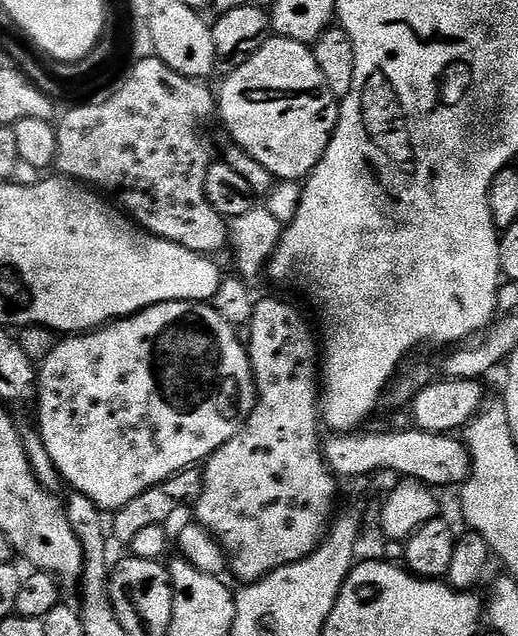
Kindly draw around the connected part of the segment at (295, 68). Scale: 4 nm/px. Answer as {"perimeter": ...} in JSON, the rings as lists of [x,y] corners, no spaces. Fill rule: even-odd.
{"perimeter":[[[272,35],[261,51],[249,59],[249,63],[241,63],[241,67],[226,74],[222,80],[223,86],[217,89],[217,117],[223,120],[228,135],[235,140],[232,142],[261,163],[261,167],[271,172],[272,178],[302,182],[310,177],[312,171],[323,162],[325,151],[335,136],[340,106],[333,91],[329,91],[329,83],[325,83],[325,75],[321,75],[321,67],[317,67],[312,46]]]}

